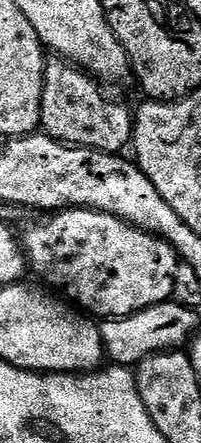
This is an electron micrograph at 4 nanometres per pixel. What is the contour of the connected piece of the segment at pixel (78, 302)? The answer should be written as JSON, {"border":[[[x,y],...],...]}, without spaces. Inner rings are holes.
{"border":[[[62,209],[42,217],[23,237],[28,268],[78,310],[97,319],[130,317],[172,298],[179,258],[161,237],[94,209]]]}

